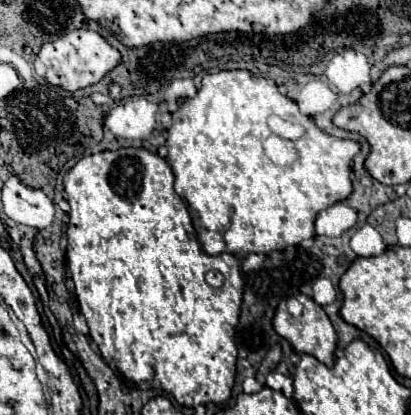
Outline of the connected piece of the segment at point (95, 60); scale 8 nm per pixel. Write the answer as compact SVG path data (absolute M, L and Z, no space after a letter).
M89 29L73 31L73 37L59 37L53 43L45 43L37 55L45 65L45 81L57 85L65 91L77 91L87 85L101 81L121 59L119 51L111 47L99 33Z

